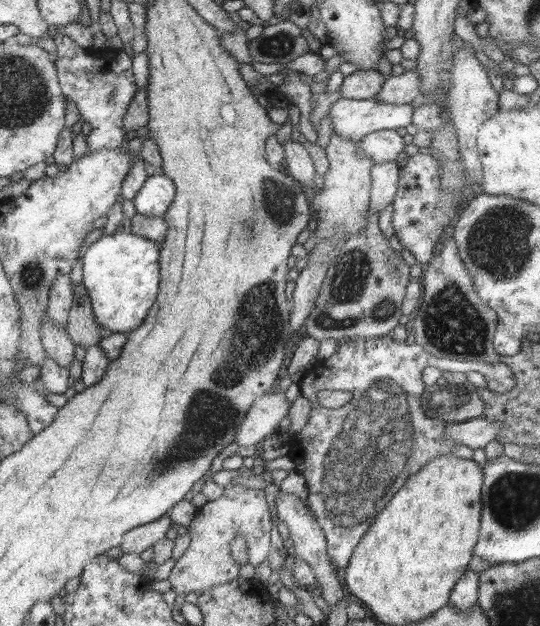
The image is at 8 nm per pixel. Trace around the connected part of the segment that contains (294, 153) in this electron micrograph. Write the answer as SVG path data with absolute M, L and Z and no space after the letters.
M291 137L287 138L282 148L285 152L285 170L294 180L302 184L302 188L307 188L314 193L316 191L314 176L317 172L308 150Z

